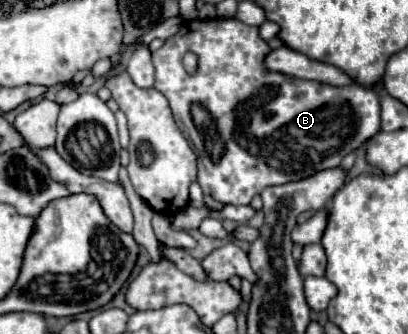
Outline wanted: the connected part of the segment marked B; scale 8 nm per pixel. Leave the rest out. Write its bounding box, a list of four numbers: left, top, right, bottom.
[153,17,379,205]

